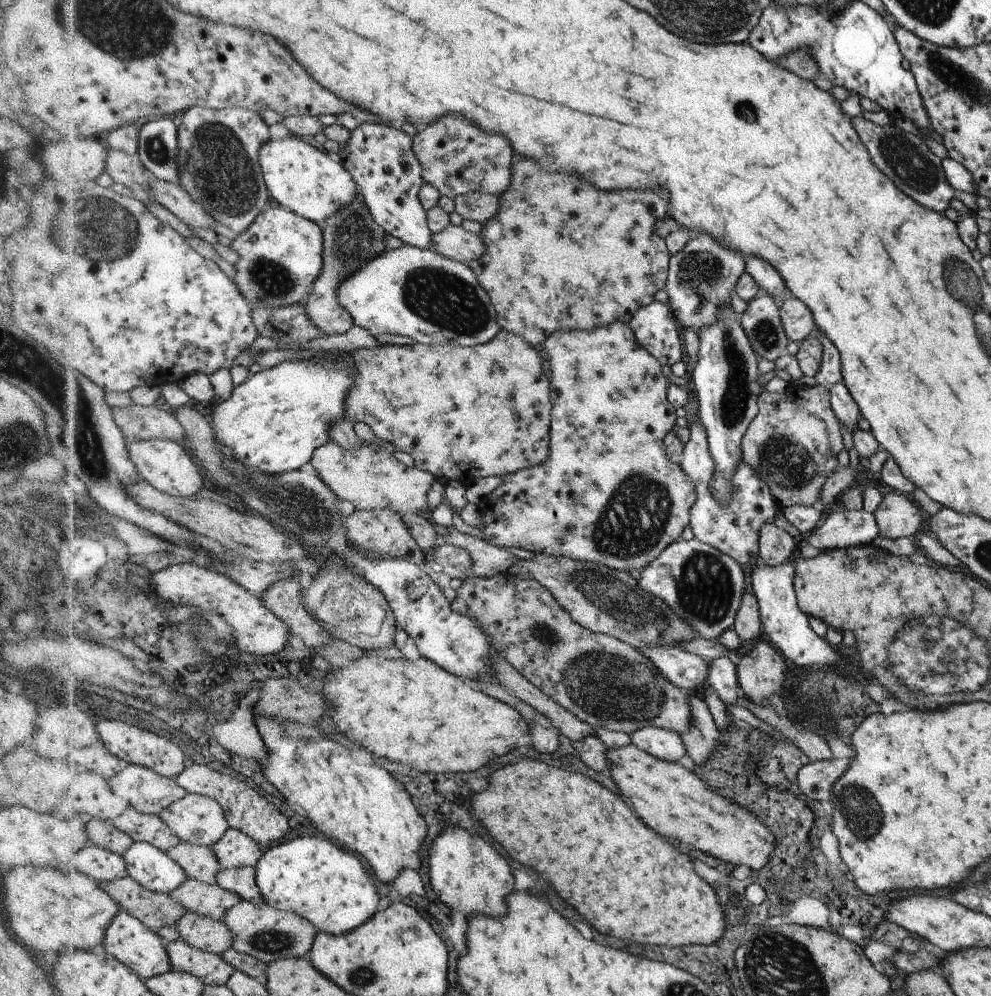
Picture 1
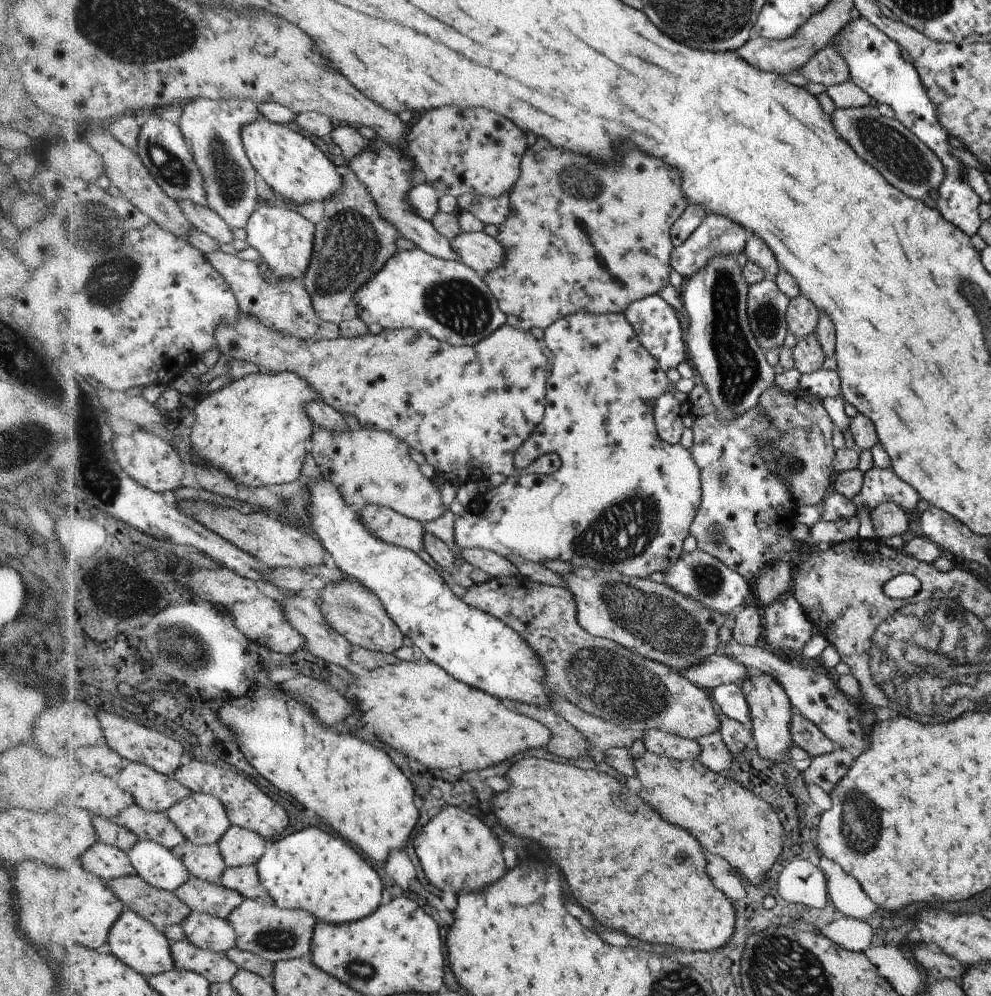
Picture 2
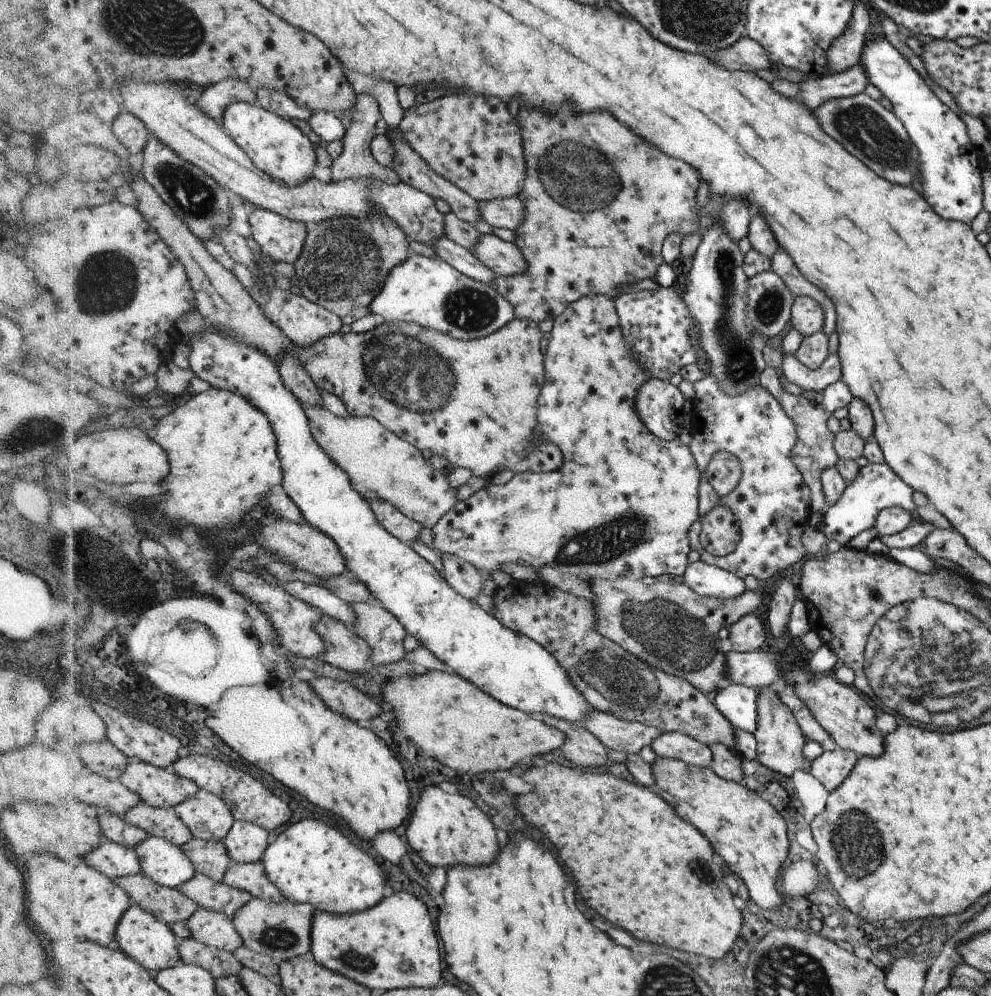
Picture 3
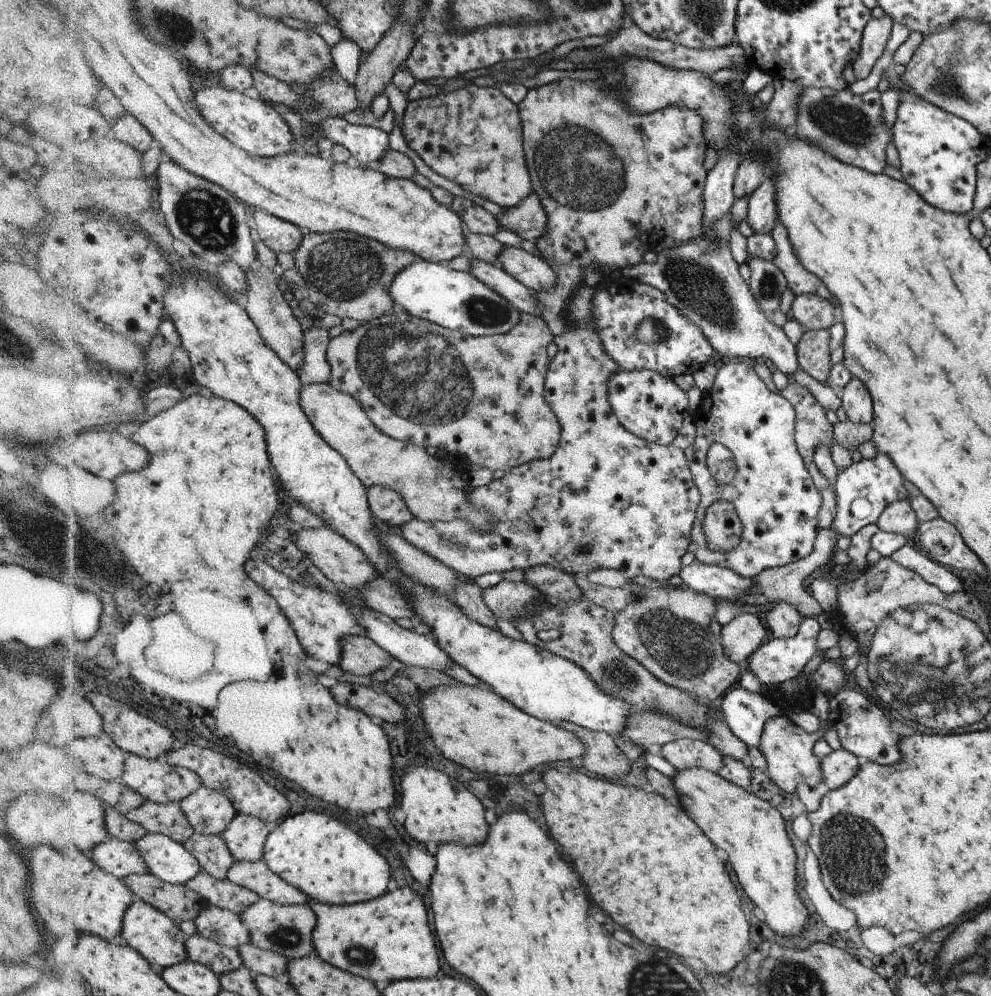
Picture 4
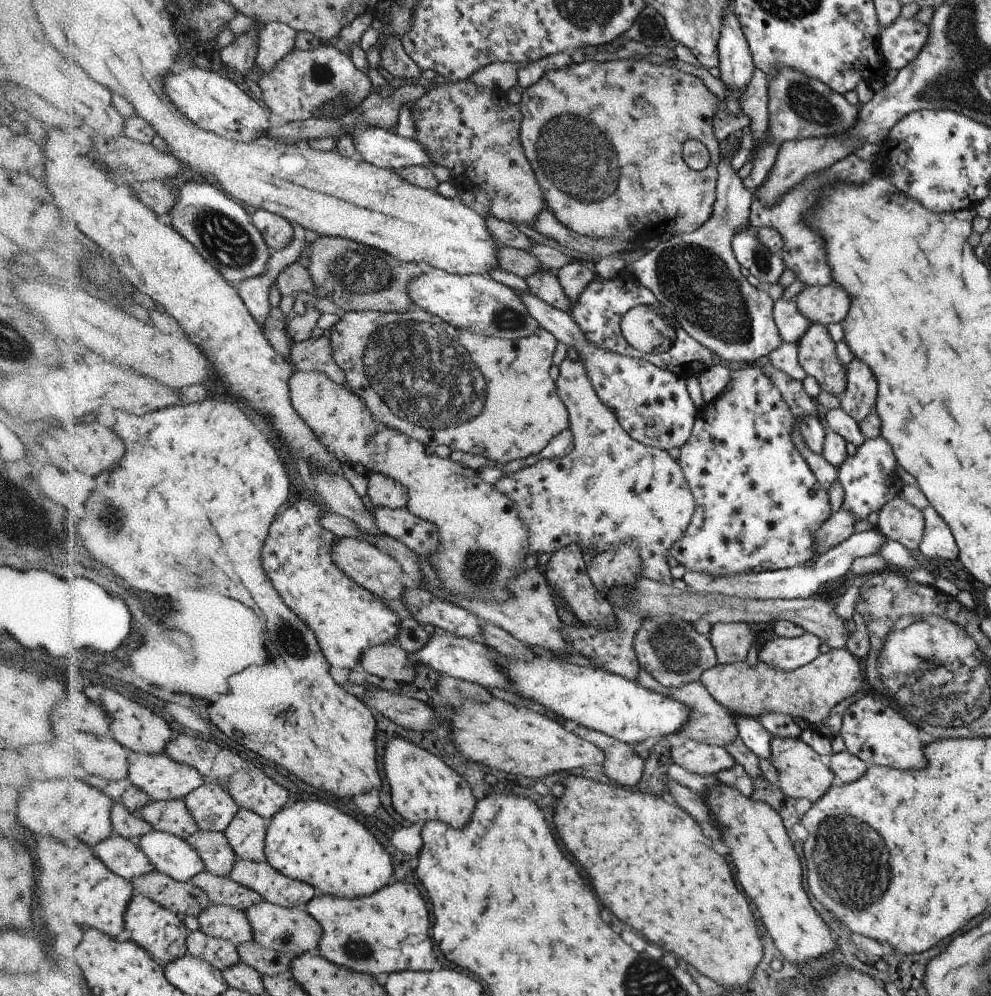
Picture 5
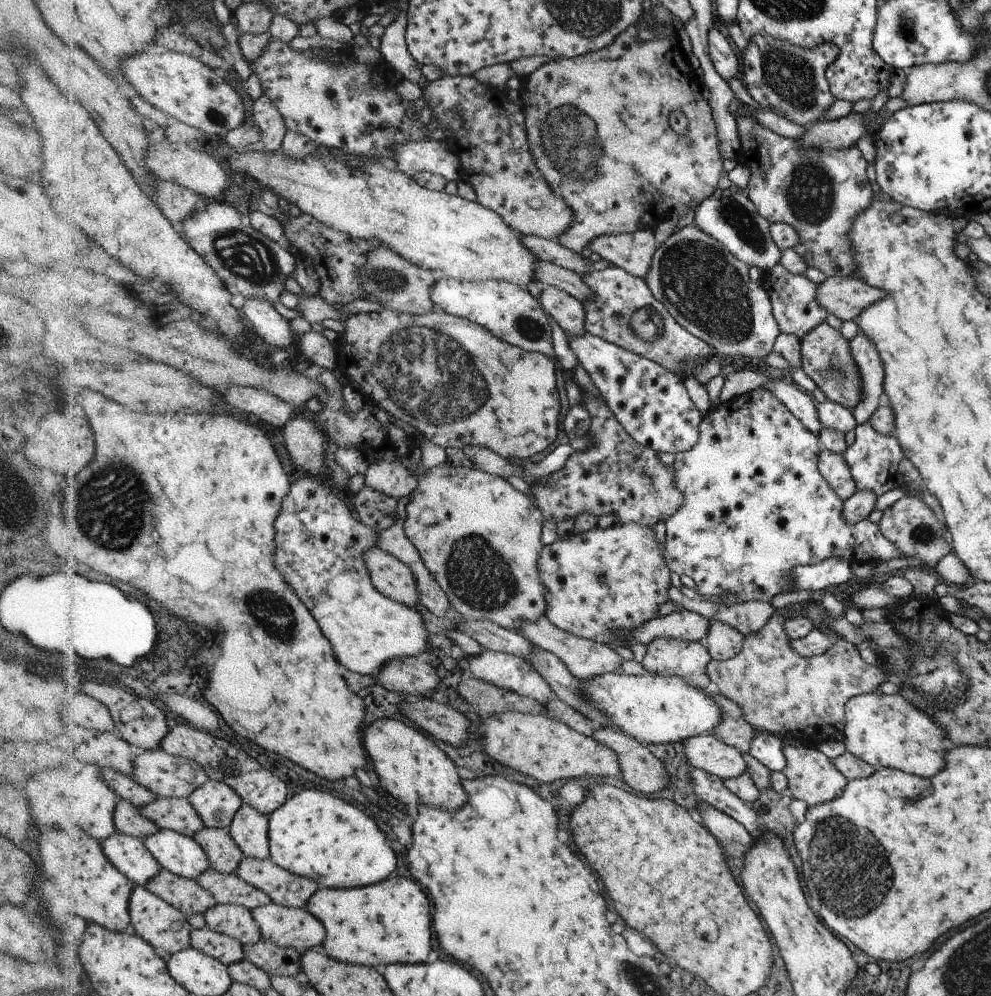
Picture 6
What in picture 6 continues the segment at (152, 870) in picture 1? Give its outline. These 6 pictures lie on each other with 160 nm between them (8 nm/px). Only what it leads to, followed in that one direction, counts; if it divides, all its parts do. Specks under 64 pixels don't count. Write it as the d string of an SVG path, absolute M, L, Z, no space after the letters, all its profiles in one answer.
M162 829L144 841L164 868L181 877L198 880L201 874L211 868L207 850L195 837L172 829Z

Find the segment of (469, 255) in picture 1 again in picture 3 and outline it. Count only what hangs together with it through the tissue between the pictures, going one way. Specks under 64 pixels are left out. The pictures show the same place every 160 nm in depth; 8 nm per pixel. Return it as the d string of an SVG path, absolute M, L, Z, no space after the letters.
M492 233L481 234L480 242L470 252L491 268L495 275L512 276L528 270L528 263L520 248Z

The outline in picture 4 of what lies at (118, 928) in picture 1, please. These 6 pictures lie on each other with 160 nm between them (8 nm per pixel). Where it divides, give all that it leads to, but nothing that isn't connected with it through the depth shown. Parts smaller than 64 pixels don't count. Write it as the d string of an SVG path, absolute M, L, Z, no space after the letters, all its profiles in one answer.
M139 898L126 914L123 936L129 945L141 951L151 964L154 966L158 964L164 967L164 970L189 960L187 946L189 936L184 934L184 930L166 912Z

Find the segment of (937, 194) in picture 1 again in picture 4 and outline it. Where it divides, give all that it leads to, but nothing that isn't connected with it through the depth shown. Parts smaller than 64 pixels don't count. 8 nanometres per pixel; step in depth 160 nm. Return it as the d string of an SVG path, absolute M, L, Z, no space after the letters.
M808 86L798 100L798 120L795 135L810 140L834 158L854 164L873 174L881 174L886 163L886 148L893 142L893 132L886 126L881 104L881 93L875 88L856 96L849 89L831 90L830 88Z

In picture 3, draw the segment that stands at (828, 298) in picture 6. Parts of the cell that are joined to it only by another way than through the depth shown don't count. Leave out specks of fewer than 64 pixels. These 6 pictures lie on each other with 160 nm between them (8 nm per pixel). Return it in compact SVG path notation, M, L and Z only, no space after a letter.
M800 295L793 306L792 326L802 336L809 337L814 333L822 332L825 312L821 303L806 295Z

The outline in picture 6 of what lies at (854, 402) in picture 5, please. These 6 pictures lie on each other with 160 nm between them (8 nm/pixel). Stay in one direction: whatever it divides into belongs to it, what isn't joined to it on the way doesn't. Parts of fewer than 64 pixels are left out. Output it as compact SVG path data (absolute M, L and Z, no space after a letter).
M860 331L851 340L850 348L852 356L860 368L862 384L864 384L864 394L860 404L854 408L852 414L857 424L869 422L870 417L880 407L880 396L882 396L882 380L884 380L884 368L882 360L874 348L874 344Z

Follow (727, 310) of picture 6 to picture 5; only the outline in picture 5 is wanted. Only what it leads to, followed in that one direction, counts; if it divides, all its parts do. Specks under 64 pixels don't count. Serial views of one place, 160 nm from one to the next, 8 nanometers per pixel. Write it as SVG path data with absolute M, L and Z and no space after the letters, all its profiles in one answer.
M721 156L717 173L717 202L713 206L712 216L700 229L691 233L666 235L658 240L658 245L641 254L638 260L626 265L626 273L645 286L661 302L662 308L670 320L681 326L702 346L718 354L722 360L729 362L754 362L760 356L769 355L782 343L776 319L773 317L773 301L765 287L755 287L740 272L741 263L733 251L734 235L749 224L753 206L753 193L744 186L737 171L732 169L728 156Z

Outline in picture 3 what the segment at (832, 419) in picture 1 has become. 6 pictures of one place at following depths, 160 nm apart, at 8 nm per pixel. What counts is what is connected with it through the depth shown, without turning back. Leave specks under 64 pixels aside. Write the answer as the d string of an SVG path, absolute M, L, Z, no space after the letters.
M766 367L765 372L761 374L759 384L780 403L780 406L786 411L786 414L792 419L797 428L797 441L793 446L791 456L797 469L804 475L806 484L809 486L812 511L823 516L826 512L828 499L825 497L825 494L822 494L821 478L824 476L826 469L836 466L836 462L839 461L837 452L834 452L834 448L832 448L832 442L836 442L834 434L826 426L826 422L828 422L831 414L827 410L822 410L820 405L814 406L812 401L803 395L788 393L782 387L779 377L778 370Z

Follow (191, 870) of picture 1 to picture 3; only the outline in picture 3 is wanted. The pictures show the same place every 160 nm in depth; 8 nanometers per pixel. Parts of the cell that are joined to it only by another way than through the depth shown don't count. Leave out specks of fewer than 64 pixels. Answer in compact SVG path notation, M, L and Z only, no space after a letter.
M194 839L184 845L185 853L193 860L198 873L210 876L216 882L224 882L234 862L224 841Z

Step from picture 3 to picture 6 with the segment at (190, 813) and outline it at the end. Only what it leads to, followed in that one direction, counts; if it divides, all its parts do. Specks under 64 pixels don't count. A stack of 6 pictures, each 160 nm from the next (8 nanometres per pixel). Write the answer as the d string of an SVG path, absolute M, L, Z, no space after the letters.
M212 778L190 798L210 828L230 829L245 805L234 787Z

